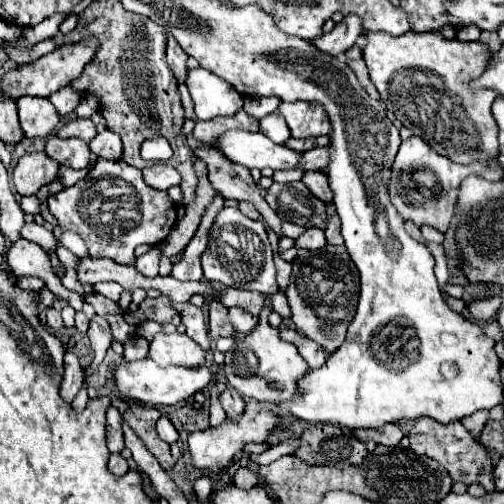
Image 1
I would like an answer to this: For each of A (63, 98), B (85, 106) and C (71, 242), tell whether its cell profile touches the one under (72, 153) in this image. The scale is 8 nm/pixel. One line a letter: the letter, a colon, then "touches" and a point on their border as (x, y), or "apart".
A: apart
B: apart
C: apart

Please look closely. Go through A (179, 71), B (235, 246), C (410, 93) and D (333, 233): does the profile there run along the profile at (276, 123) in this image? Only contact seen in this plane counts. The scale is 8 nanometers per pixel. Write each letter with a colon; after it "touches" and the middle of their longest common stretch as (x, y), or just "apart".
A: apart
B: apart
C: apart
D: apart

